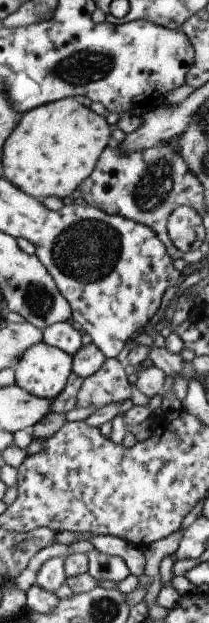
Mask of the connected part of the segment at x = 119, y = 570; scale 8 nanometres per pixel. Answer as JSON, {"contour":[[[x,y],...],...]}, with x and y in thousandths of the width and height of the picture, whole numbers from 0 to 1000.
{"contour":[[[440,881],[402,888],[416,896],[411,918],[450,931],[526,931],[555,937],[612,925],[612,912],[565,891],[522,891]]]}

